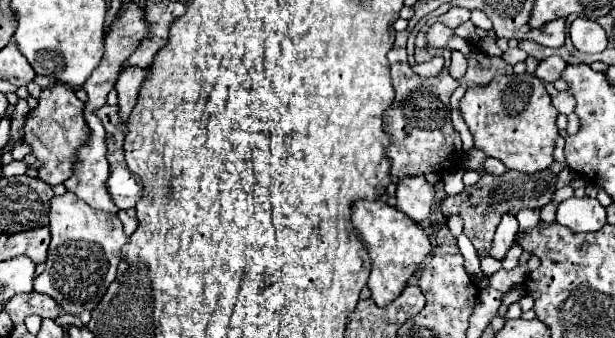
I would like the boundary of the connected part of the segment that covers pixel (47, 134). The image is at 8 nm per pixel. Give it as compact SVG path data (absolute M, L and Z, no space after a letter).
M56 84L46 90L42 90L40 102L34 110L30 110L24 126L24 142L32 146L32 152L40 164L38 178L44 180L50 186L62 184L70 178L72 166L74 166L74 152L86 142L90 136L90 130L86 128L86 120L82 116L84 102L76 98L74 88L66 84Z

